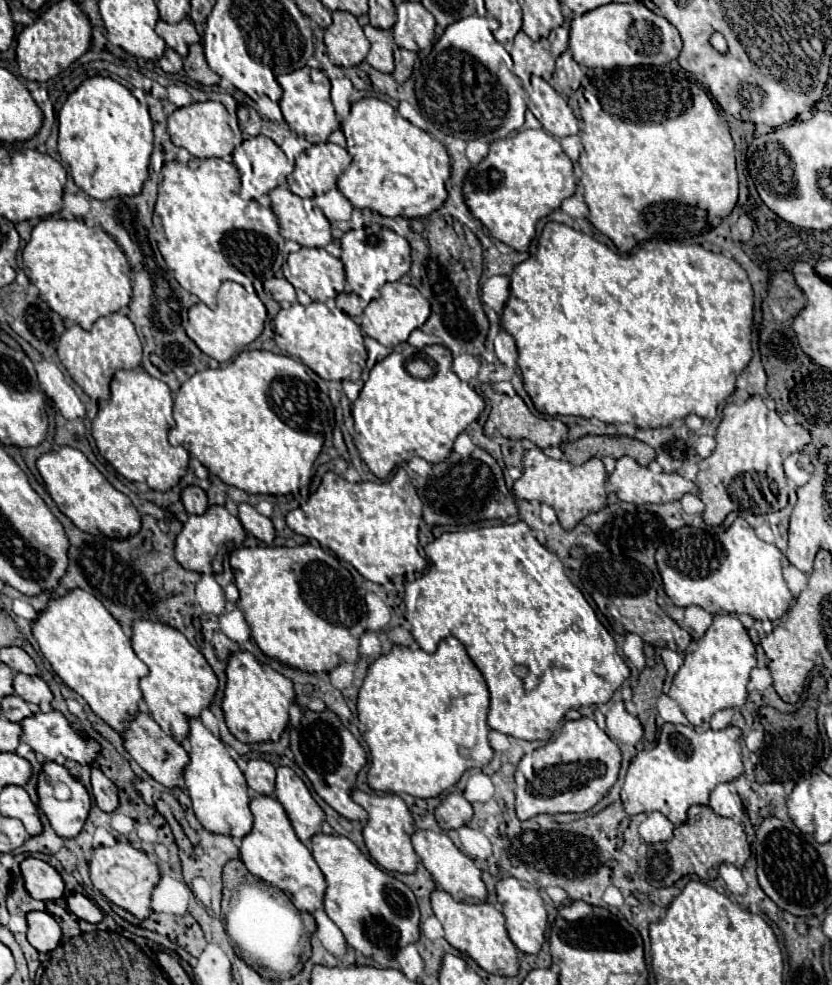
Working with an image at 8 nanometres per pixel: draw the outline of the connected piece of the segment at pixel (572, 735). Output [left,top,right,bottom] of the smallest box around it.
[515,717,621,821]

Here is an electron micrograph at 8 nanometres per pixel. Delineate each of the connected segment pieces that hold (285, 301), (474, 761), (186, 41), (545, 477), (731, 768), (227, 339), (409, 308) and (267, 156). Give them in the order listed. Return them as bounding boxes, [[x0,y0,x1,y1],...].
[[265,279,295,305],[358,637,493,799],[155,19,199,57],[513,447,607,531],[621,723,743,825],[187,281,267,361],[361,283,431,347],[228,135,293,199]]

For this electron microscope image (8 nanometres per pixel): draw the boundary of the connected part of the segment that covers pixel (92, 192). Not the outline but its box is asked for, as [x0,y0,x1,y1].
[59,77,153,199]

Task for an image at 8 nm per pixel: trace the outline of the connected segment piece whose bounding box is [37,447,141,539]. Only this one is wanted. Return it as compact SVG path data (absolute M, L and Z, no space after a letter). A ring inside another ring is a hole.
M61 447L49 451L37 459L37 469L45 481L45 487L57 507L83 531L87 533L103 533L107 537L123 539L139 533L141 515L131 503L127 495L117 491L89 459L73 447Z

